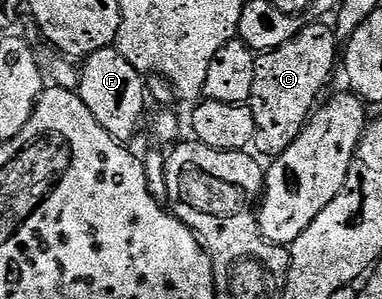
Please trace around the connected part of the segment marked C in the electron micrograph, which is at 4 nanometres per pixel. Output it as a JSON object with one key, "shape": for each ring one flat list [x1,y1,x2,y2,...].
{"shape":[[305,25,294,40,282,44,282,48,267,51,259,59,256,67,256,92,255,101,260,101,260,110,255,111,256,129,258,131,259,145,264,145,272,153,272,156,285,154,294,144,294,140,304,130,304,124,308,121,317,105,316,97,324,90,324,85,328,82,328,77,332,74,332,69,338,66,338,42,337,31,328,26,308,26]]}

